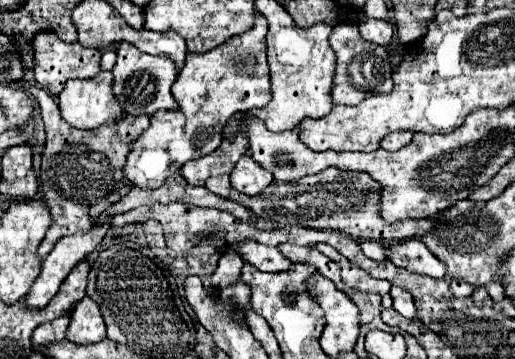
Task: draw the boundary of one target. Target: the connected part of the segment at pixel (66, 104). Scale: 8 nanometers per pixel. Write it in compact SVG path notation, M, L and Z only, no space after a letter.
M100 72L88 80L68 80L64 90L58 94L58 104L62 110L62 118L80 130L92 130L100 124L116 124L122 120L122 108L112 92L112 72Z

